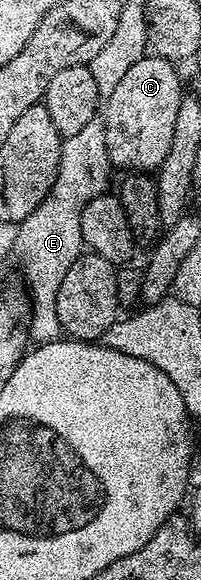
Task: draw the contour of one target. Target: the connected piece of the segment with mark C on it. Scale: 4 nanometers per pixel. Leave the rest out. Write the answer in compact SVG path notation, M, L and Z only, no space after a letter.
M147 55L141 57L124 79L104 101L106 118L106 142L108 155L115 166L122 171L156 171L168 159L172 147L172 131L176 123L176 111L184 96L182 81L178 78L175 62L165 57Z

